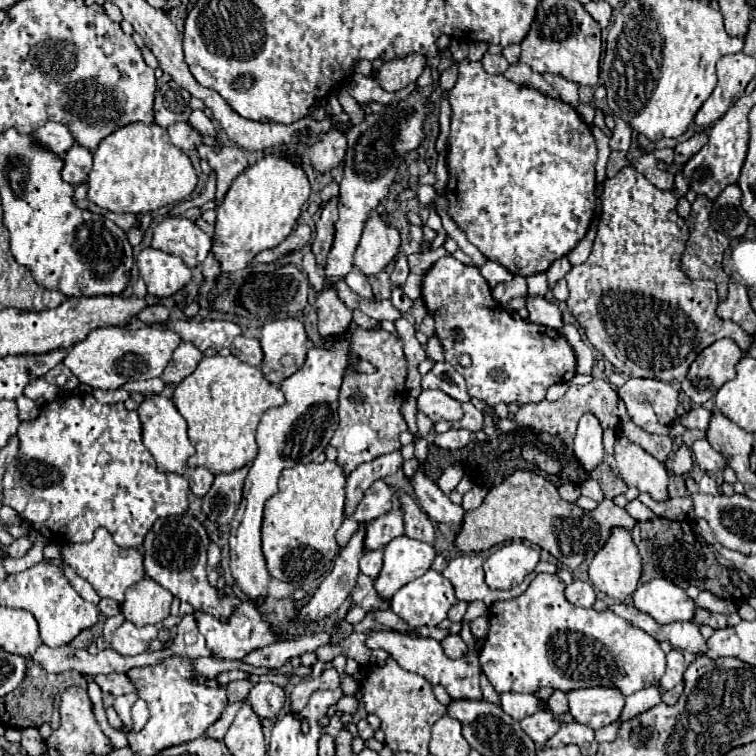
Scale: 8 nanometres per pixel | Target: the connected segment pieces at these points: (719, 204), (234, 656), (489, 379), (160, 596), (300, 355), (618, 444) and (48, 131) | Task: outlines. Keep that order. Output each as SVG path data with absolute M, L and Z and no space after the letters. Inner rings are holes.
M727 185L713 201L711 225L727 237L741 237L745 233L749 225L749 217L741 207L739 185Z
M241 601L239 607L235 607L235 613L231 613L231 617L227 621L219 621L211 613L203 613L203 611L195 611L195 619L199 619L197 621L199 633L207 639L207 649L217 659L241 661L247 653L251 653L259 647L267 647L267 645L277 641L275 633L269 627L269 623L263 621L261 613L255 609L255 605L251 601Z
M447 255L439 259L437 263L431 265L431 269L423 277L423 301L429 311L429 315L435 319L435 329L437 337L443 345L445 361L451 363L467 381L469 395L475 399L485 401L487 405L497 405L497 403L513 403L519 401L519 405L525 403L537 403L545 399L545 391L555 385L555 383L567 383L575 375L575 353L567 339L559 335L553 329L547 329L543 325L535 325L531 321L515 319L511 313L507 313L493 297L491 297L491 287L487 281L481 277L477 267L463 265L455 257ZM453 327L459 327L463 331L463 341L455 341L451 331ZM467 353L471 357L469 367L459 365L459 355Z
M143 577L139 583L127 589L123 601L123 615L127 621L141 625L157 625L169 615L173 595L151 577Z
M275 319L265 323L259 343L263 349L261 371L273 385L291 377L305 363L307 333L297 319Z
M619 435L615 441L615 461L619 477L627 487L637 487L641 493L647 493L653 501L665 501L669 497L669 475L665 467L645 449L631 443L623 435Z
M47 123L47 125L39 127L33 133L33 139L43 149L53 151L59 157L63 157L67 153L67 149L75 143L71 133L69 133L69 129L67 129L67 125L63 125L63 123Z

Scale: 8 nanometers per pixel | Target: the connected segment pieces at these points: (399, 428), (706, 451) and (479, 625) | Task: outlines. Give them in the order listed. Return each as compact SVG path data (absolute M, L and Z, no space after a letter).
M357 327L351 335L351 349L361 359L371 361L377 367L377 373L345 375L339 389L339 429L331 437L331 445L337 449L337 463L343 465L345 475L349 475L357 465L365 461L401 449L399 433L407 431L407 423L401 415L401 405L407 397L407 391L403 393L403 383L407 377L403 339L381 327Z
M697 439L691 445L691 453L695 463L703 469L703 471L723 471L723 467L727 467L725 457L721 457L707 439Z
M477 617L477 619L471 623L471 631L473 631L473 637L475 637L475 639L483 639L483 637L487 635L487 629L489 629L487 617Z

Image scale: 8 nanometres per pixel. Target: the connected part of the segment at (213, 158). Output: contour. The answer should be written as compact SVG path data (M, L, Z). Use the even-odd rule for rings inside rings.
M199 145L197 149L201 159L207 159L211 169L217 175L217 205L221 203L221 199L225 197L231 181L247 167L247 159L243 155L243 151L239 147L209 147L209 145Z

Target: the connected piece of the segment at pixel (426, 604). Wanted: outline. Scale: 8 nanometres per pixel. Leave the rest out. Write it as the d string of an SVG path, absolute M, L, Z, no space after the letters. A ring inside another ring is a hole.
M429 569L425 575L403 585L391 599L391 611L409 627L435 627L457 603L451 581Z

